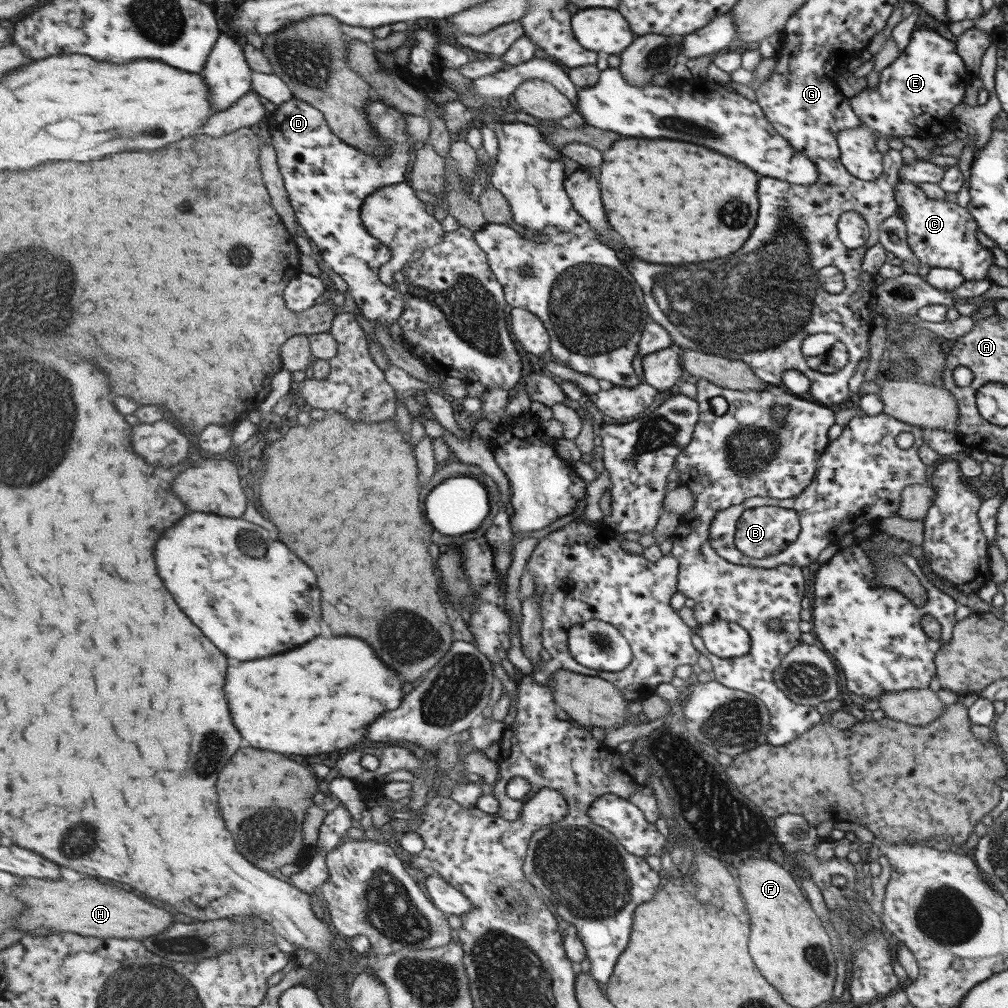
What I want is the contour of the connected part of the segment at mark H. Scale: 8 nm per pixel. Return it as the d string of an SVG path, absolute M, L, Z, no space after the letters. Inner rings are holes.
M35 877L22 878L20 890L16 890L13 896L21 899L25 905L25 911L17 917L16 928L23 931L48 928L52 932L72 932L90 937L119 938L144 940L150 936L161 934L171 928L175 922L175 916L159 908L147 900L141 900L141 896L121 890L117 886L101 884L99 880L79 880L69 882L62 879L53 881Z

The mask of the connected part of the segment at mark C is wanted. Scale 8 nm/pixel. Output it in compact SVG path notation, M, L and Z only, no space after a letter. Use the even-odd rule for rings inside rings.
M901 180L893 187L894 201L898 210L902 209L900 219L906 230L907 246L919 259L920 264L929 268L948 268L957 271L965 281L985 279L987 268L993 264L991 253L975 239L978 229L974 218L966 207L956 202L929 199L914 183Z

